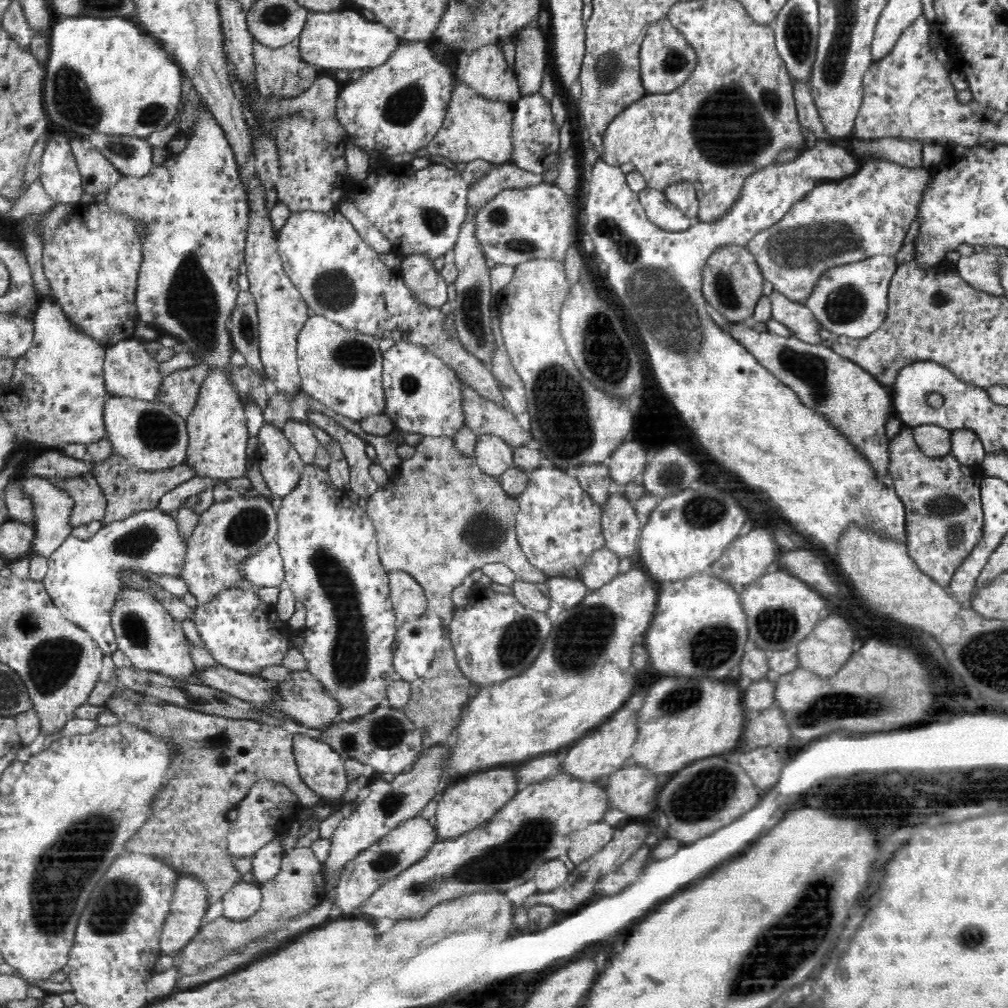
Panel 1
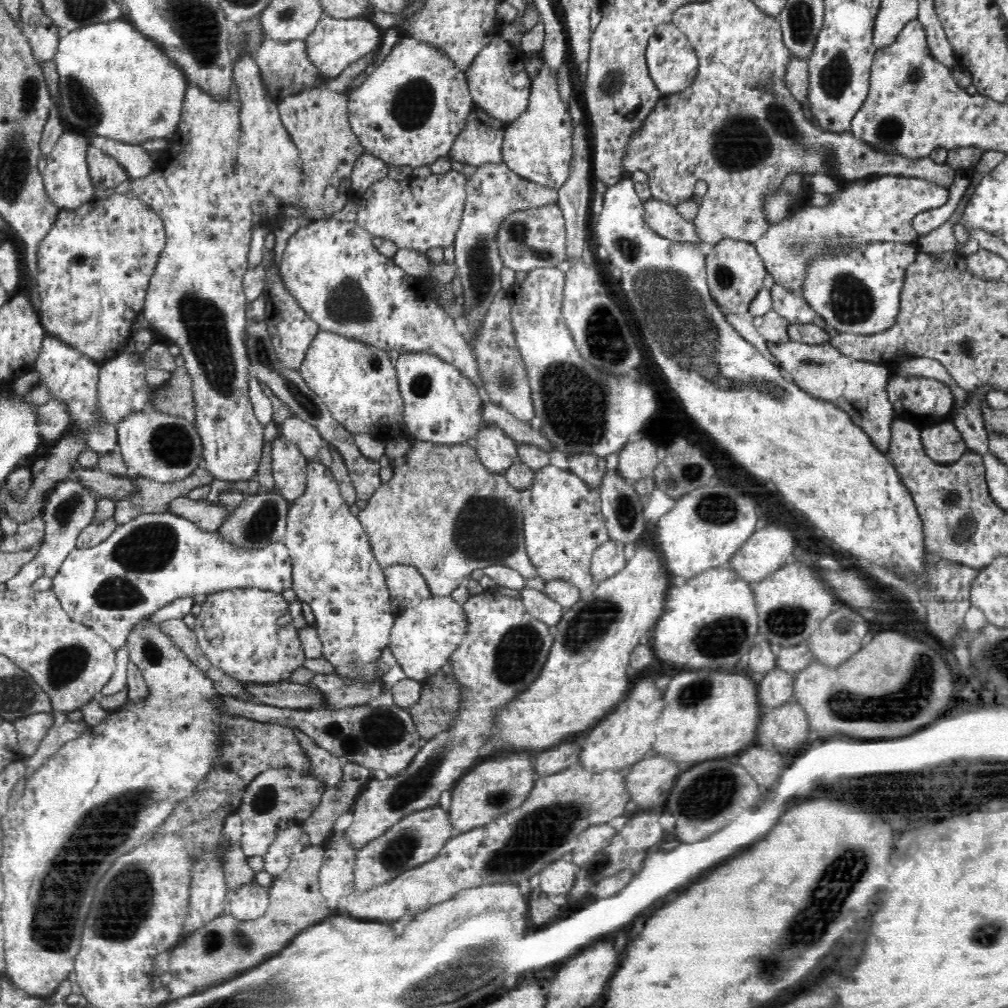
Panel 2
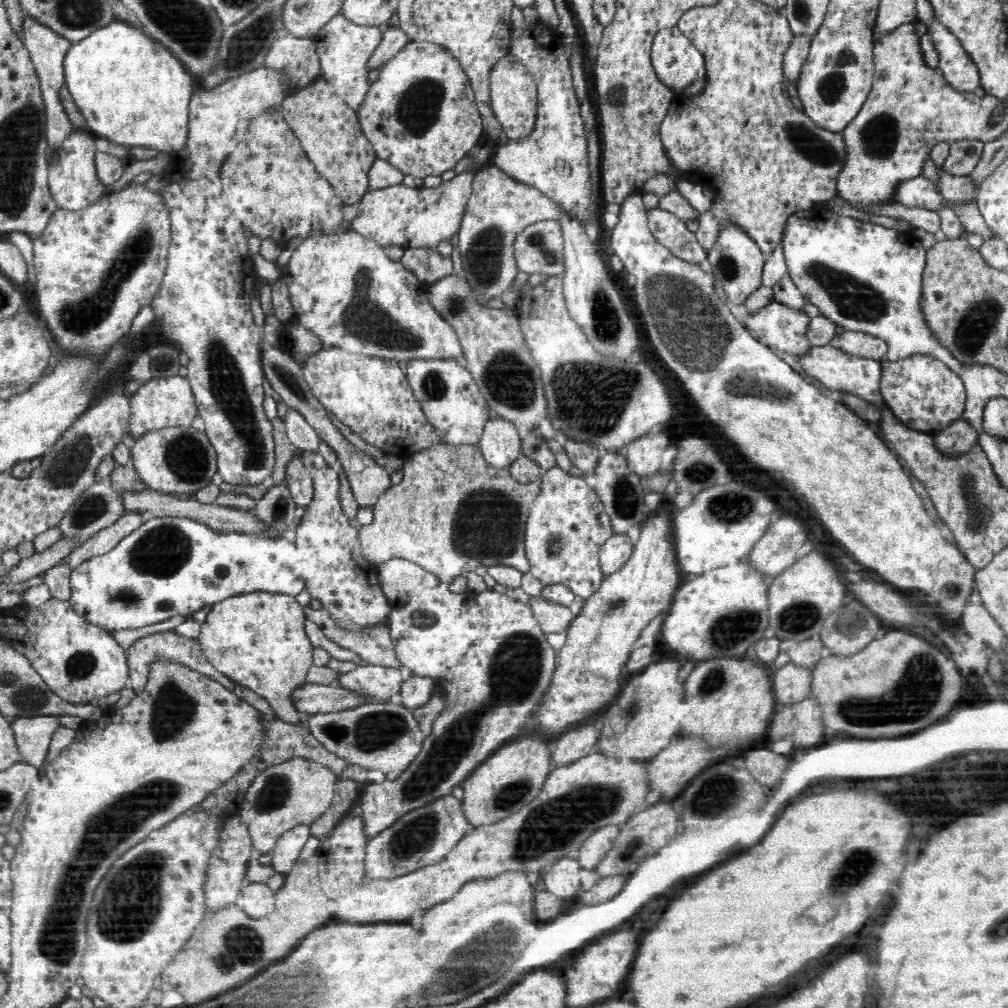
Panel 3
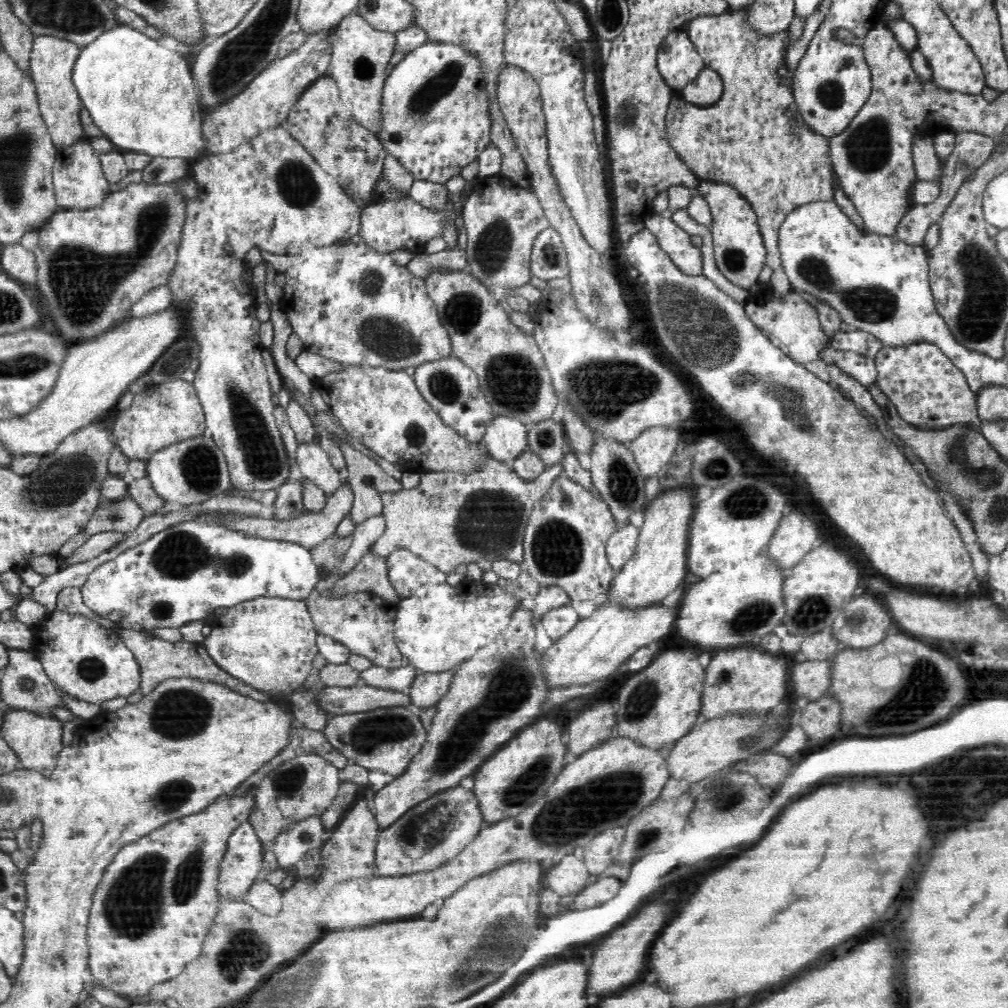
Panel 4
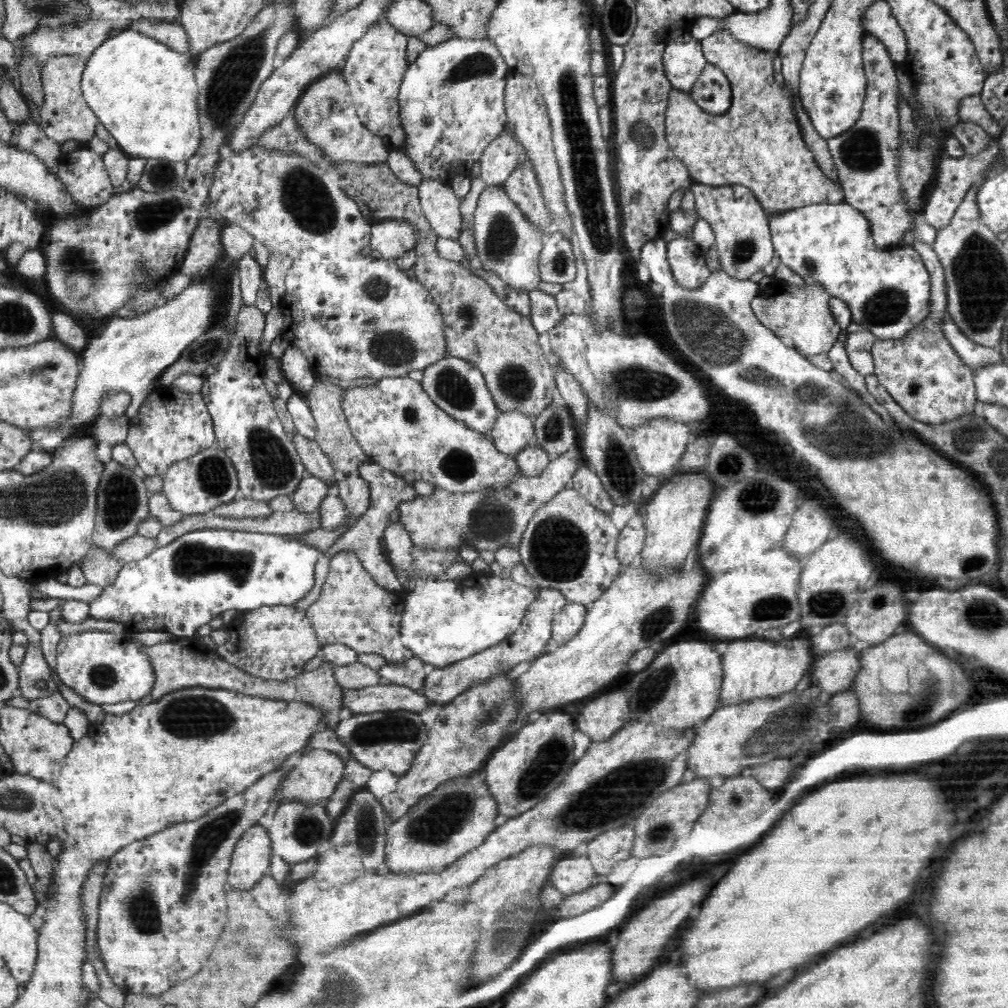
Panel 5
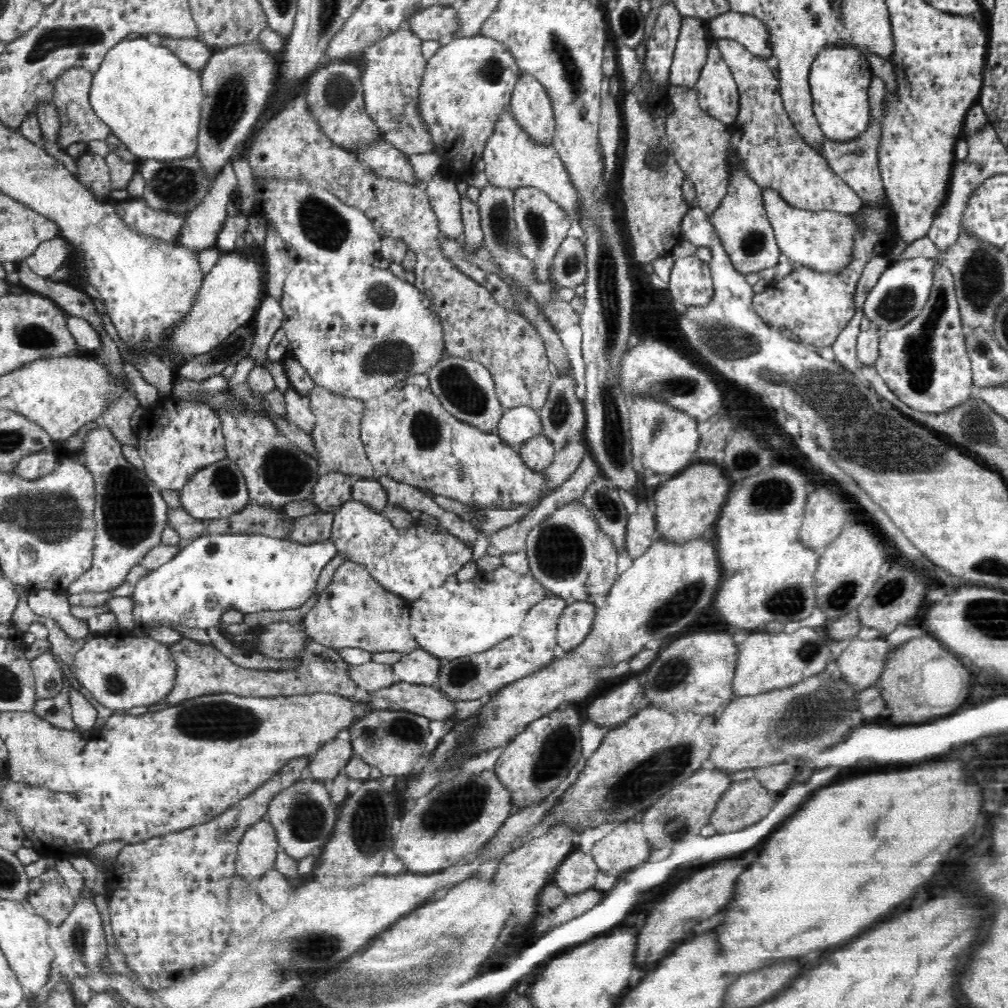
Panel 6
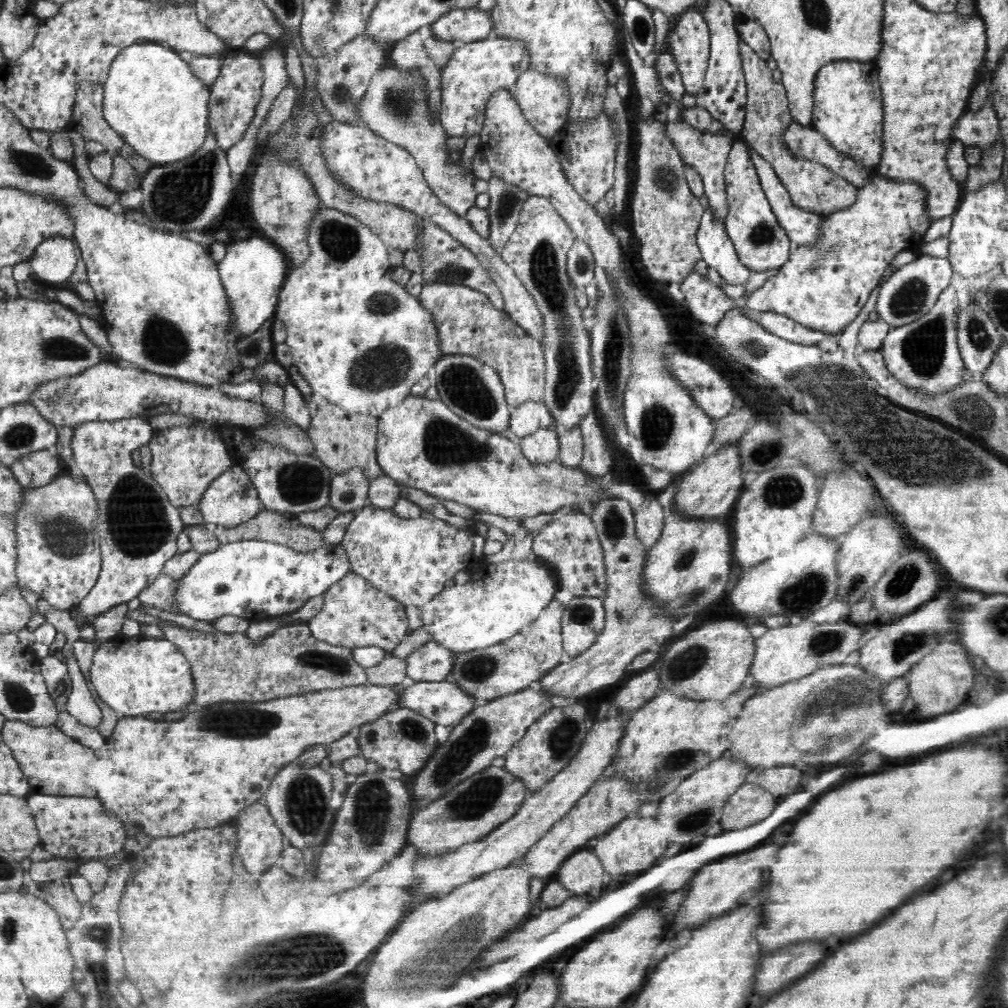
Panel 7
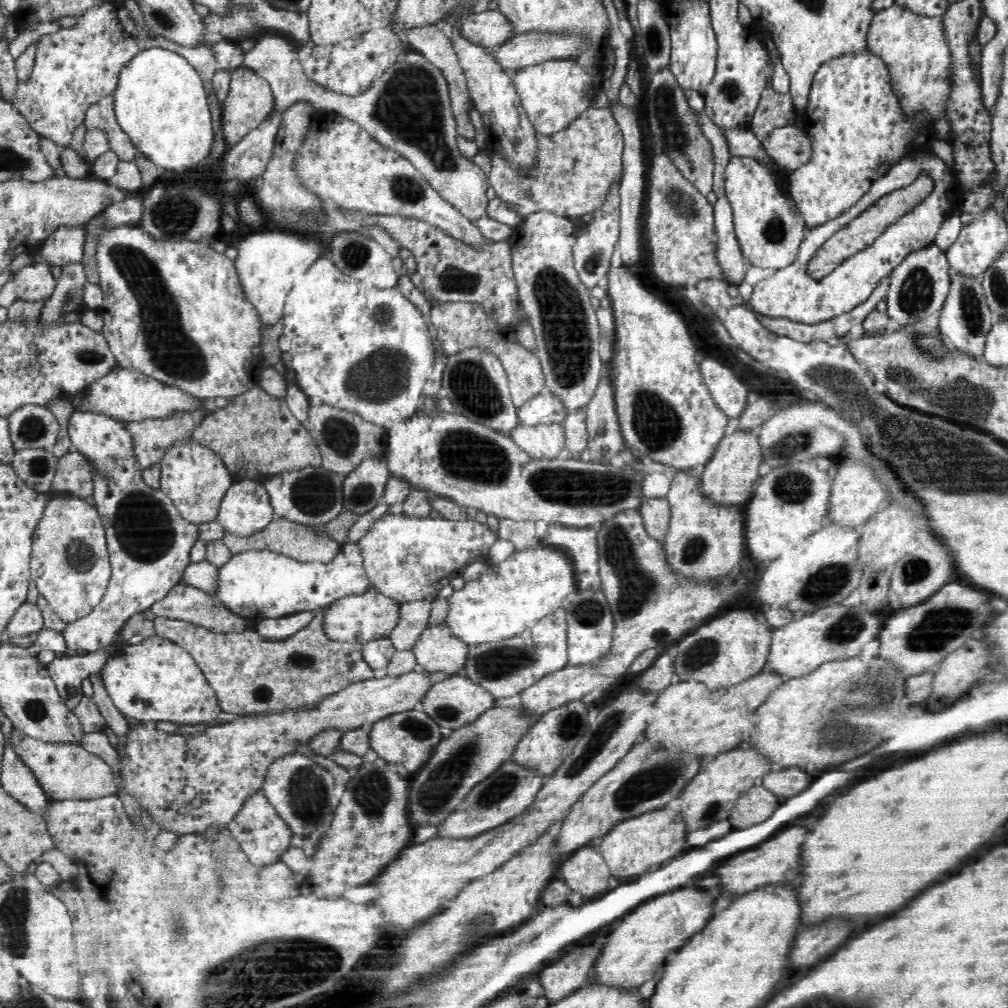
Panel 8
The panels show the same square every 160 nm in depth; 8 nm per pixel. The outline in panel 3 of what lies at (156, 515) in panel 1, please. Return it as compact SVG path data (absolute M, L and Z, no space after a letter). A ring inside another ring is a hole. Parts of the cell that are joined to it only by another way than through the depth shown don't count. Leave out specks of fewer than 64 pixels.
M152 517L122 538L110 552L93 556L71 570L69 603L88 623L113 634L126 628L160 623L176 614L190 616L190 612L196 612L206 604L218 604L239 594L266 592L295 597L306 588L306 578L298 567L300 562L302 554L289 535L268 538L256 533L224 533L186 517Z

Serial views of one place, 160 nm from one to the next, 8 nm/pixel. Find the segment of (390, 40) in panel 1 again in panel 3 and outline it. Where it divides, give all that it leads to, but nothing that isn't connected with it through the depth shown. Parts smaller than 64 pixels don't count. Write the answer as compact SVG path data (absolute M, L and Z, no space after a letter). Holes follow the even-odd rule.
M342 13L336 14L311 39L314 41L319 56L322 78L328 81L346 101L351 109L357 112L362 106L369 86L367 67L368 59L374 56L376 46L383 37L383 28L380 26L362 26L350 22Z

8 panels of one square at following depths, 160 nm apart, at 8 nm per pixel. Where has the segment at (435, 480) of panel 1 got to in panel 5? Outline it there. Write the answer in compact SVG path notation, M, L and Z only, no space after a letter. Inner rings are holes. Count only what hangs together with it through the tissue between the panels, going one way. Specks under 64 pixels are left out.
M572 446L568 452L551 459L542 474L533 477L520 475L507 488L492 491L492 494L448 494L446 489L440 490L440 487L435 486L433 493L428 496L416 495L412 500L400 502L397 506L398 512L400 512L399 523L404 525L415 546L431 547L432 550L459 550L460 546L464 546L464 544L468 544L478 551L495 551L502 546L519 548L523 532L532 520L534 513L538 509L542 509L560 490L569 485L576 469L583 462L582 450L578 446Z

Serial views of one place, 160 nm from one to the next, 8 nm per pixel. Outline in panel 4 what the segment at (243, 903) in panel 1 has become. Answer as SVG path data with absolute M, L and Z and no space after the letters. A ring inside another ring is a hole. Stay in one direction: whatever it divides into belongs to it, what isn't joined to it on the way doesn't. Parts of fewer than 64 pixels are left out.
M256 880L244 894L243 901L266 916L276 916L282 908L283 893L280 887L264 880Z

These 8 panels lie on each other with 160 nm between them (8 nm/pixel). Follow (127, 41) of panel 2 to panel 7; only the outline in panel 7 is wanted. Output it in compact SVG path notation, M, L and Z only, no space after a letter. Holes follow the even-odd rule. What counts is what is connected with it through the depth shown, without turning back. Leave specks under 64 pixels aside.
M148 41L122 49L112 61L103 86L102 112L105 121L122 135L136 153L154 164L164 165L192 156L204 145L208 132L208 97L204 81L190 68L186 57L165 44Z

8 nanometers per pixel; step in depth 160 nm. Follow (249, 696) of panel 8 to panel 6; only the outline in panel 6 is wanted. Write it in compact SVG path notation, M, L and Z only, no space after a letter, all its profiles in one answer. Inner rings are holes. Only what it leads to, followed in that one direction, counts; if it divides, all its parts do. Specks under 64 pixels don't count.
M183 638L171 645L172 657L176 663L175 689L162 701L162 705L176 706L185 700L202 695L236 694L255 697L288 697L294 695L328 693L352 698L356 684L350 679L350 664L340 657L339 650L324 646L306 638L300 656L300 668L288 672L262 672L261 669L246 669L232 663L230 658L219 652L213 645L203 645Z

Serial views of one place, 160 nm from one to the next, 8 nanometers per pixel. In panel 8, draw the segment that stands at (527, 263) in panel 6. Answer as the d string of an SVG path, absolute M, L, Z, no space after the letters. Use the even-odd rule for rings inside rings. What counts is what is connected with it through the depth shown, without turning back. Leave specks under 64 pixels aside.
M588 107L571 125L551 135L536 134L537 162L532 171L510 166L510 159L496 150L489 182L497 197L522 218L548 210L566 219L579 219L604 205L614 182L623 172L622 131L609 107Z

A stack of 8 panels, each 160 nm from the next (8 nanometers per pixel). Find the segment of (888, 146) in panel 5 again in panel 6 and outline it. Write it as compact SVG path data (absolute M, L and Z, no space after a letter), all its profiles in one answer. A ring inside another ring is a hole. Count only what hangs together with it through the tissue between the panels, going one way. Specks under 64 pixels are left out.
M876 74L871 78L868 94L870 94L871 107L871 124L867 129L859 134L859 137L853 138L850 142L832 141L832 139L825 139L821 144L820 154L827 161L829 168L840 178L846 185L852 187L856 194L863 201L864 208L870 202L877 202L882 195L885 195L885 188L882 181L879 165L879 151L880 151L880 120L881 115L884 114L884 96L887 88L885 82Z

